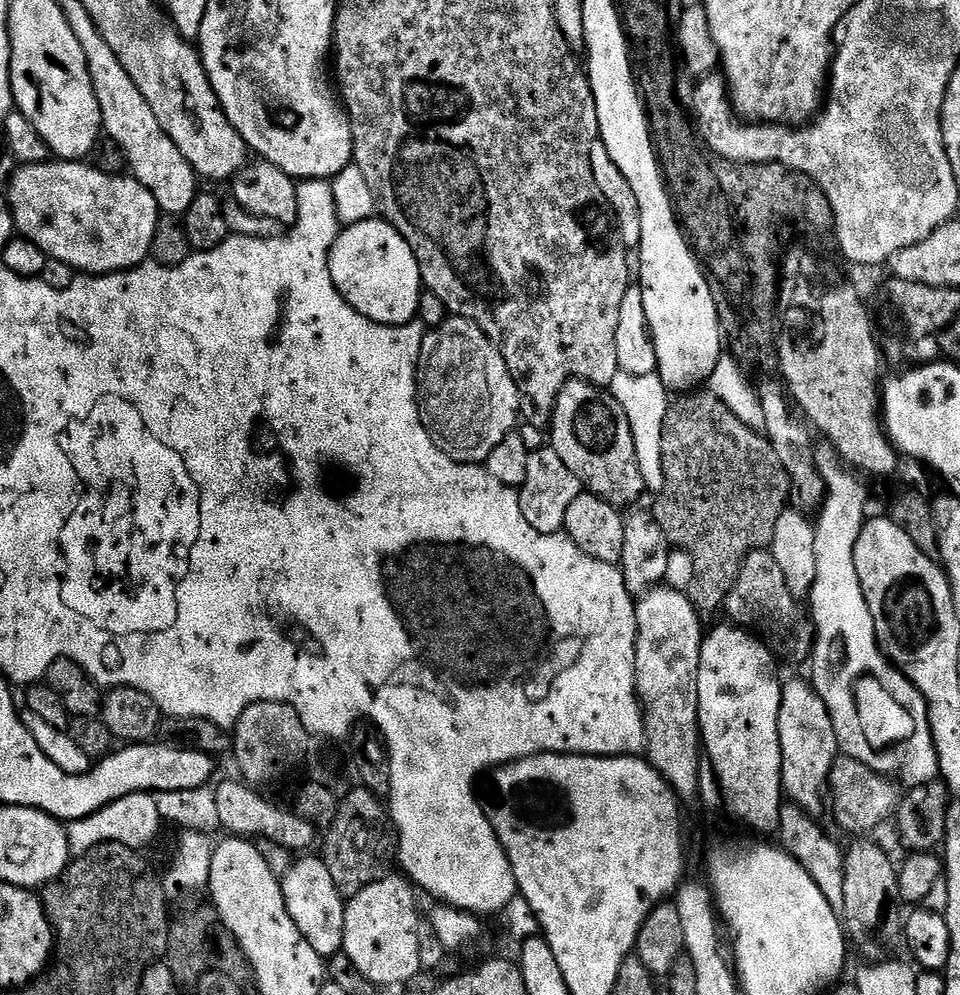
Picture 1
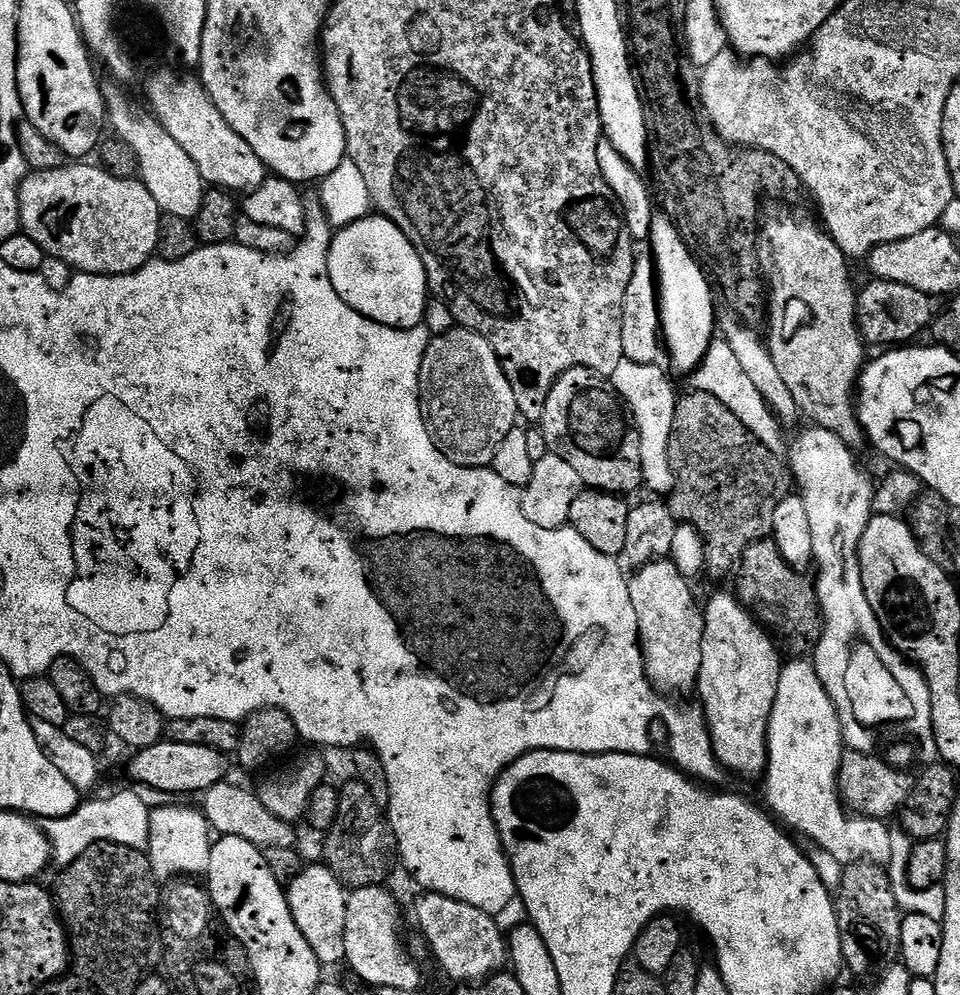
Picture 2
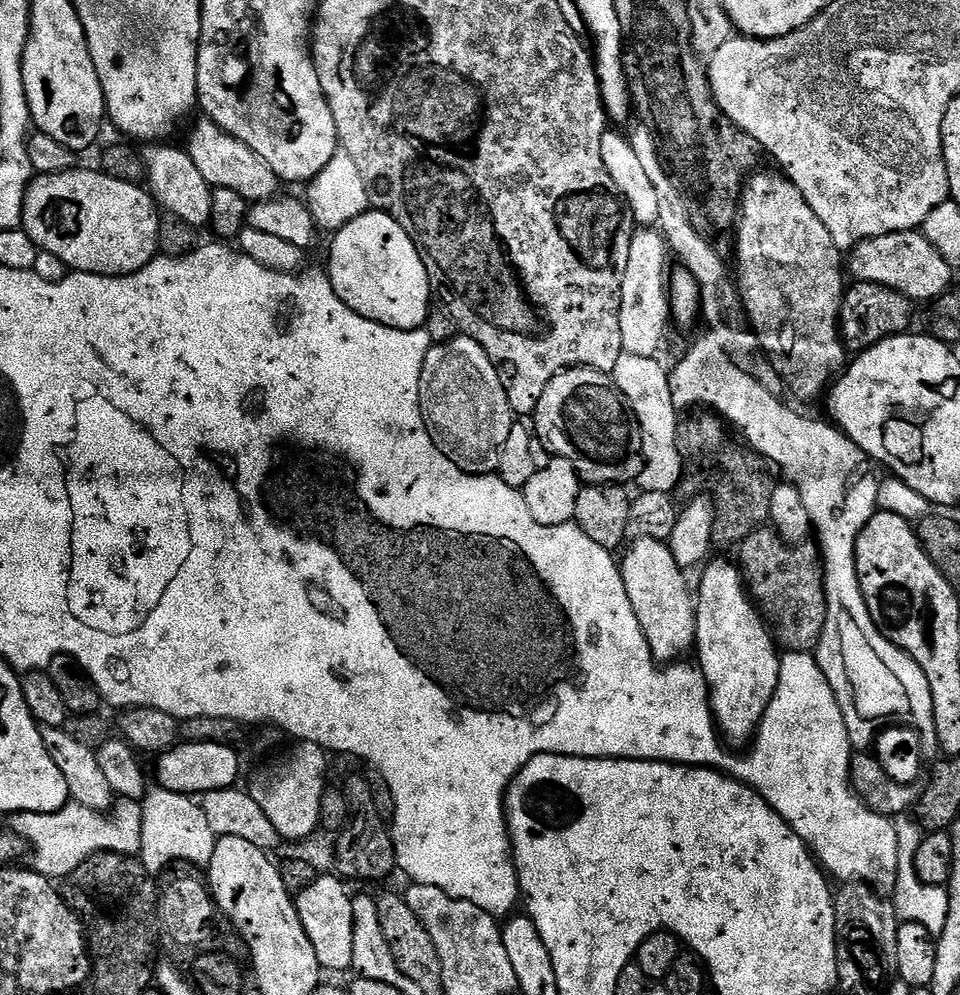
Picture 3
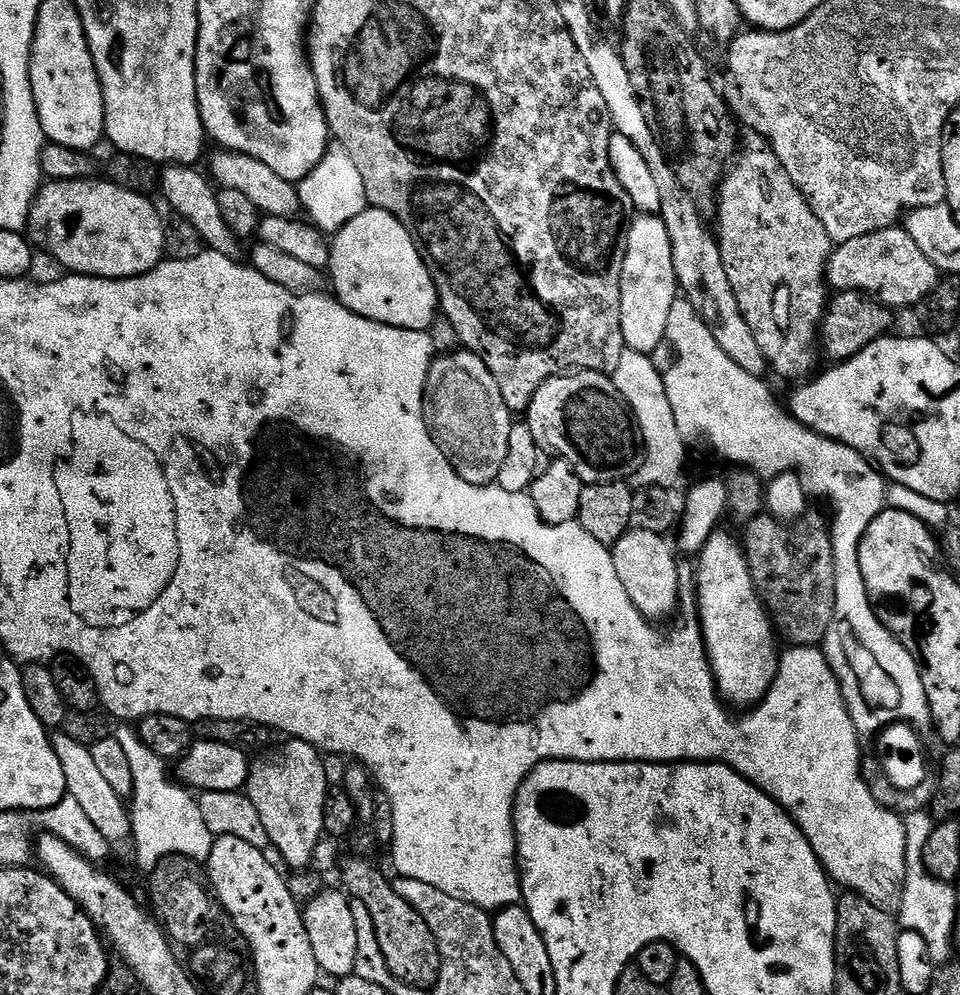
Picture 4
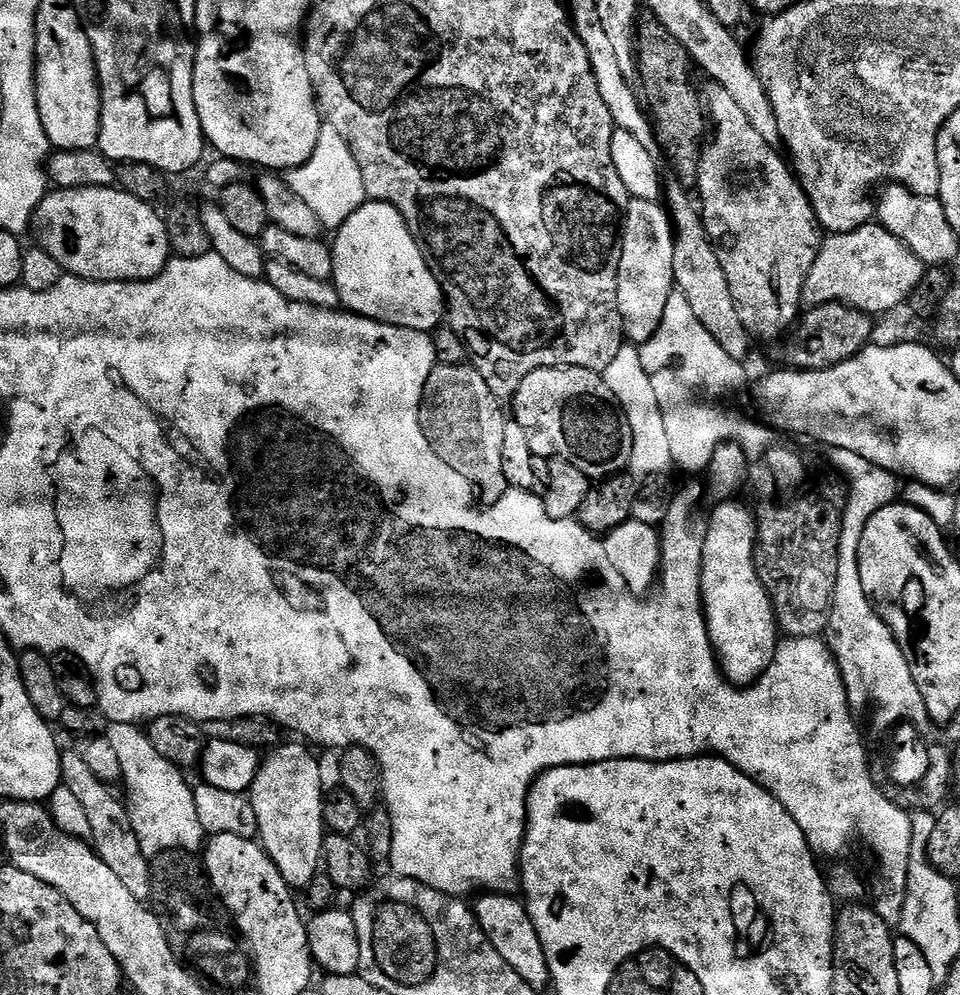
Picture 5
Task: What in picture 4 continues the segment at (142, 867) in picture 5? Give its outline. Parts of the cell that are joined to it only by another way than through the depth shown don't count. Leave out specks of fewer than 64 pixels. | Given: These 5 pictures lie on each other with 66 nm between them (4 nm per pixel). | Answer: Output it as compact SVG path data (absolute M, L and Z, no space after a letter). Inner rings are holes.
M63 730L53 731L51 737L54 754L58 754L58 762L62 762L62 774L66 774L68 795L74 798L74 802L78 802L78 806L82 806L86 818L90 818L90 822L94 822L98 834L102 834L102 838L106 838L106 842L110 846L124 843L127 845L133 839L129 805L105 781L105 777L101 775L97 764L94 763L91 748L82 746L82 742L74 742L74 738L70 738Z

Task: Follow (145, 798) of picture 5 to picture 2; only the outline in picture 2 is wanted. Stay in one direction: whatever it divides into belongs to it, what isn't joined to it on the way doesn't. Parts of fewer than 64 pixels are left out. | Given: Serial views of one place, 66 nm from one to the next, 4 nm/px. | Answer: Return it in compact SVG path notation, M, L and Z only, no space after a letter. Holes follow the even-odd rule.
M169 804L153 809L150 816L147 853L157 881L165 882L164 880L168 879L171 881L177 877L176 872L180 873L180 876L205 875L209 870L214 840L204 814L199 809Z

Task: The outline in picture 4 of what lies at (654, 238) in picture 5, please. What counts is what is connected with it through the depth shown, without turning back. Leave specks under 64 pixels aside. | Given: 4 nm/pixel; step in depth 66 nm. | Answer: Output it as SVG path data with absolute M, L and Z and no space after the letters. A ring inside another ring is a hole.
M640 214L626 229L626 254L622 262L620 279L620 329L625 345L633 352L655 353L655 348L665 343L670 322L670 310L678 299L678 285L674 274L674 254L666 226L656 214Z

